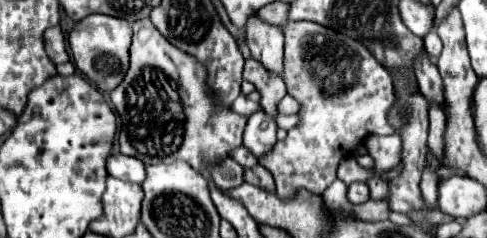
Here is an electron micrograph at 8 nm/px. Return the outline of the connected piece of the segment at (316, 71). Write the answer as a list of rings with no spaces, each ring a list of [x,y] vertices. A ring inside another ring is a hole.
[[[291,22],[285,26],[283,34],[285,34],[283,80],[287,84],[287,92],[293,98],[297,98],[303,106],[299,112],[301,122],[287,132],[285,140],[277,142],[267,154],[263,154],[259,158],[259,164],[273,174],[279,196],[293,196],[299,188],[307,188],[311,192],[327,188],[335,180],[339,160],[351,156],[355,146],[361,144],[369,134],[382,136],[395,134],[395,128],[389,124],[389,110],[395,104],[395,94],[391,76],[359,40],[353,40],[315,22]]]

